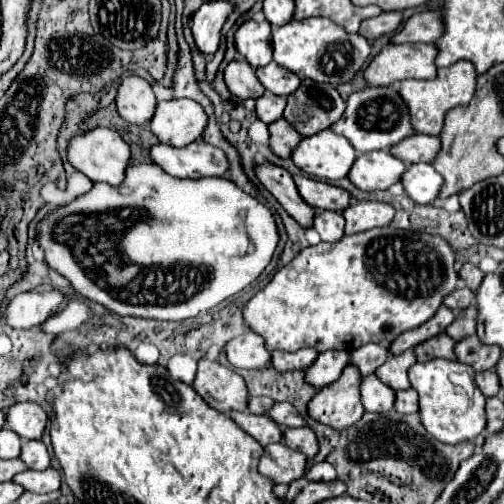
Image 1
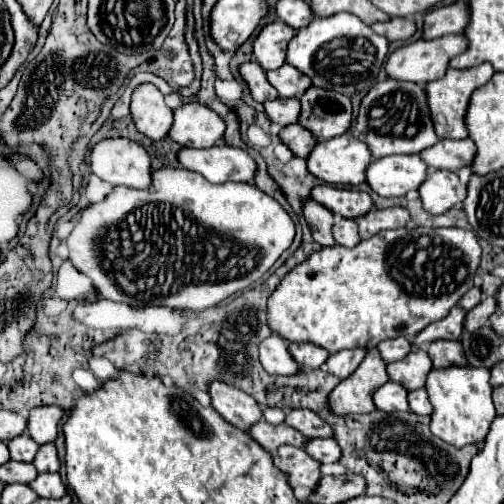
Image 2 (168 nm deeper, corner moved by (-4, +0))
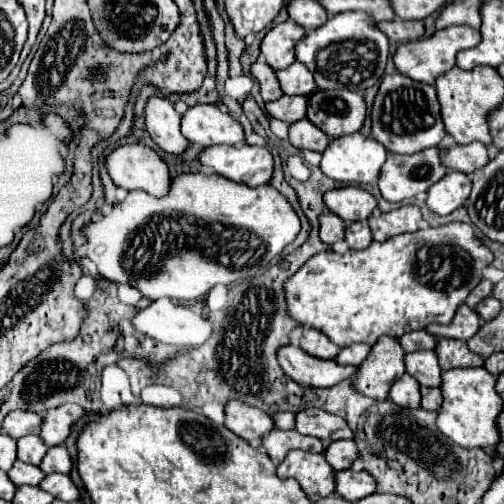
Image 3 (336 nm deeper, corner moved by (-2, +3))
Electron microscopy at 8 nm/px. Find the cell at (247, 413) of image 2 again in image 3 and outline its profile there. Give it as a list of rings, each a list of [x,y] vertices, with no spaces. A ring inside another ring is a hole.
[[[229,400],[225,404],[225,426],[251,444],[257,444],[275,424],[263,410],[253,408],[241,400]]]

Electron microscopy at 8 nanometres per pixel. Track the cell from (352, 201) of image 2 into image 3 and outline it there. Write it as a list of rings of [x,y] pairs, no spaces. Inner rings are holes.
[[[345,186],[345,188],[335,188],[325,192],[323,202],[327,208],[343,218],[345,222],[355,222],[355,220],[367,220],[377,206],[377,200],[363,188],[355,186]]]

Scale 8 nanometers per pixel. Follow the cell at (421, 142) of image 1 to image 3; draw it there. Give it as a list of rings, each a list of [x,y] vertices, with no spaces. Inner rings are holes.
[[[471,142],[471,144],[453,144],[451,148],[443,150],[441,162],[445,164],[447,170],[455,172],[465,172],[471,174],[475,168],[481,168],[489,160],[489,150],[481,142]]]

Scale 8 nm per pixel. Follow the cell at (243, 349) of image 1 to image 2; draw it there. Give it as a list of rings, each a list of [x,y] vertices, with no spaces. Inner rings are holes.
[[[271,335],[261,343],[259,357],[265,371],[271,375],[297,375],[301,371],[301,365],[289,355],[289,347],[279,335]]]

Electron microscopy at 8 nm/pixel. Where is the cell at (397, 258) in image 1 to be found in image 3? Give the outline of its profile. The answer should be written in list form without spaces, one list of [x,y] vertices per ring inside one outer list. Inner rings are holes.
[[[463,222],[397,234],[385,242],[373,240],[365,250],[347,250],[345,254],[325,250],[311,256],[285,282],[287,314],[297,324],[323,332],[339,348],[347,348],[355,342],[373,346],[379,336],[399,338],[403,332],[423,330],[429,324],[451,322],[457,306],[463,304],[471,288],[479,284],[481,270],[491,264],[491,260],[491,250],[473,234],[473,226]]]

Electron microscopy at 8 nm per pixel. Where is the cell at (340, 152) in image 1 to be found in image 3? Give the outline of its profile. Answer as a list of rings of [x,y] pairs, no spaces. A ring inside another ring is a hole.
[[[359,132],[333,138],[323,152],[321,170],[337,182],[369,184],[379,176],[379,168],[387,158],[383,144]]]

